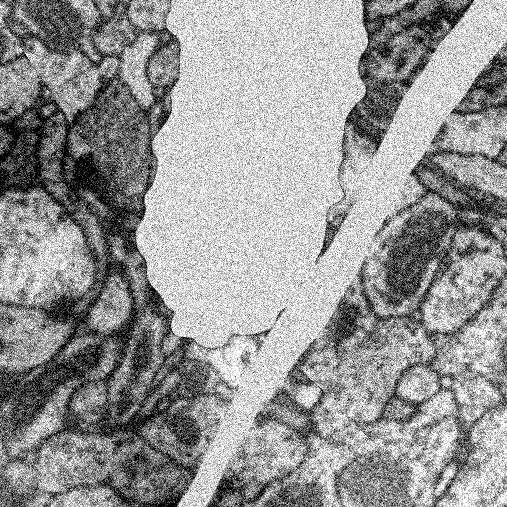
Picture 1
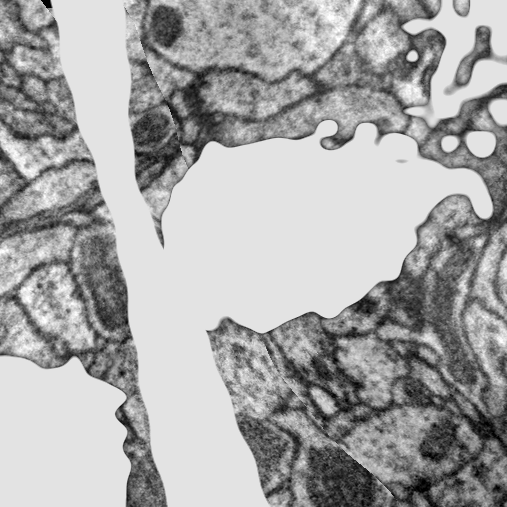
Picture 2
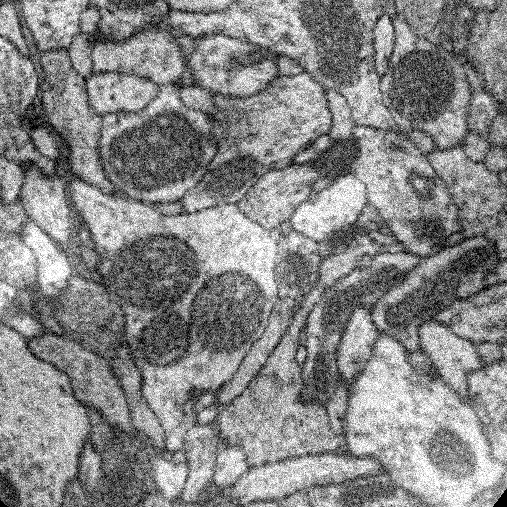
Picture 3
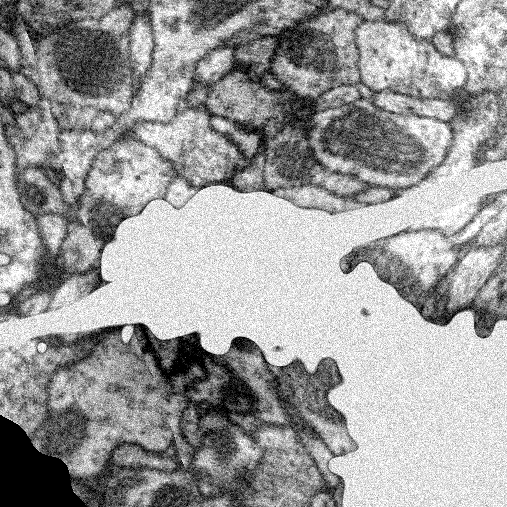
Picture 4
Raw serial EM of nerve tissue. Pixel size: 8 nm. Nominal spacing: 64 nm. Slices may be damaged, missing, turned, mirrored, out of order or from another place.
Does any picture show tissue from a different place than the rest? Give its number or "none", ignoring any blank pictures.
none

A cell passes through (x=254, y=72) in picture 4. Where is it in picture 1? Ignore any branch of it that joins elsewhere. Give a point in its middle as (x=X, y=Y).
(x=397, y=409)

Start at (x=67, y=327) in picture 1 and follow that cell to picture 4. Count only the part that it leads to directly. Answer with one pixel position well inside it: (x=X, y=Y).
(x=73, y=293)

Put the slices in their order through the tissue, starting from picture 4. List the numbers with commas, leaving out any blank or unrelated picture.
4, 3, 2, 1

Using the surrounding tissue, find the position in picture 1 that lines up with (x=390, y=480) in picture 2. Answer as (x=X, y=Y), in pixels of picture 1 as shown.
(x=258, y=480)

